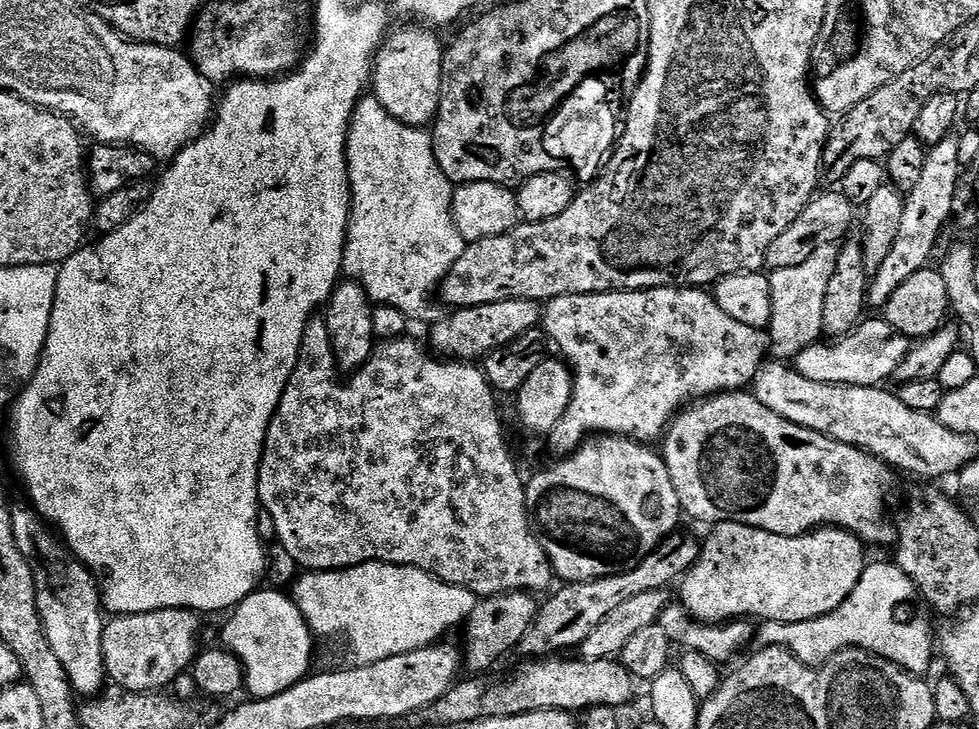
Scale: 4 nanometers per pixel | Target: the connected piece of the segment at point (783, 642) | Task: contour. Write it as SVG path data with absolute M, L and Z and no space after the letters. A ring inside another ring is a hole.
M894 562L888 564L869 563L861 580L854 586L853 592L836 610L826 614L824 617L814 618L812 621L802 622L774 622L763 621L755 629L754 640L760 648L787 648L802 661L804 664L819 666L846 648L861 648L867 652L873 652L875 656L886 658L890 662L894 662L899 668L913 674L924 674L924 671L932 664L932 648L934 652L934 632L932 636L932 628L923 620L922 617L913 615L910 618L910 626L900 626L898 630L890 630L890 626L886 626L890 622L890 612L892 606L904 608L912 599L917 599L918 593L914 582L906 575L899 566Z

